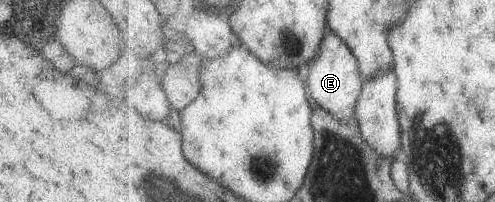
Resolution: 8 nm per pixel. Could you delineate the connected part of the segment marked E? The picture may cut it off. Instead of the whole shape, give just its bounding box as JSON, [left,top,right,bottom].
[305,24,365,123]

